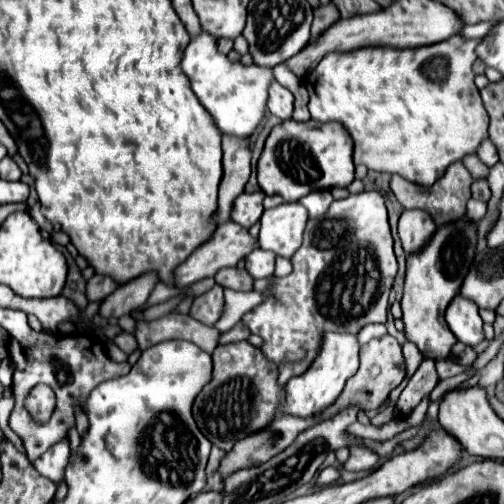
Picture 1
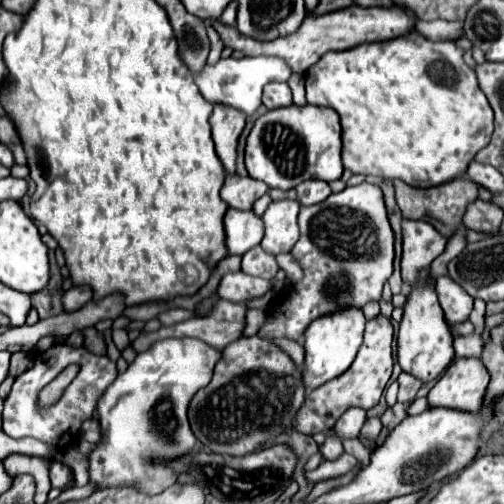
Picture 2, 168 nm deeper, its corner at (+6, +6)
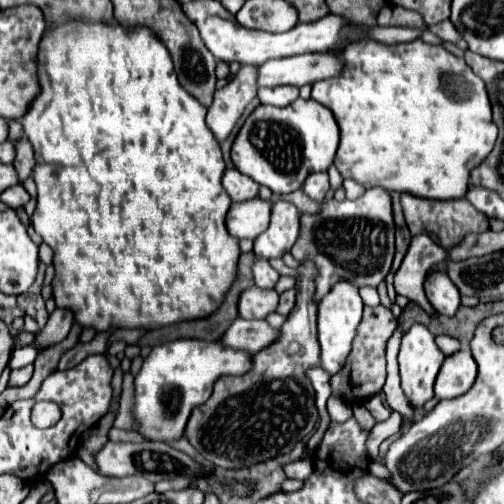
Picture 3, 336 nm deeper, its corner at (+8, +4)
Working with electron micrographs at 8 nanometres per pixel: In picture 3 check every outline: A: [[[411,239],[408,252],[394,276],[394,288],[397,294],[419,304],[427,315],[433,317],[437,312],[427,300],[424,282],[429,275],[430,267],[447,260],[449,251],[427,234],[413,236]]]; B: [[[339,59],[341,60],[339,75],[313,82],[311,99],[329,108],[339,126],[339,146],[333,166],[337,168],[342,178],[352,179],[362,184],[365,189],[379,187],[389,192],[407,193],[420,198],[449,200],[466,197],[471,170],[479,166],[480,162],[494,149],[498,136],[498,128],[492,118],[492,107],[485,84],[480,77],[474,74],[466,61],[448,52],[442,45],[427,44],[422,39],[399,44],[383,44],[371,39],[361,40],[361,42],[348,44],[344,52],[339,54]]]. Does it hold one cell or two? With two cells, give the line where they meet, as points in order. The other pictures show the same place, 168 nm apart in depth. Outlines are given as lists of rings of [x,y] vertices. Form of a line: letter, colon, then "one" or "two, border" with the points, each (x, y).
A: one
B: one

